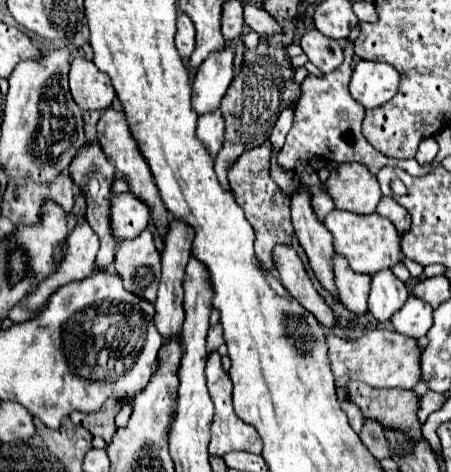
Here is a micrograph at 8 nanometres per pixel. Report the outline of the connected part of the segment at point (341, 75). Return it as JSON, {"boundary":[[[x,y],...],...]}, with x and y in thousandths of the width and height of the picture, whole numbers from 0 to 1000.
{"boundary":[[[772,81],[765,85],[763,129],[738,153],[698,161],[681,157],[681,165],[667,174],[667,208],[654,220],[654,258],[650,271],[636,284],[632,309],[619,322],[619,347],[627,356],[650,356],[654,343],[685,339],[685,331],[712,331],[721,339],[738,343],[800,343],[809,347],[827,369],[840,364],[849,352],[880,352],[902,360],[911,373],[938,373],[956,360],[960,347],[929,347],[920,335],[907,339],[878,339],[858,335],[840,318],[831,318],[809,288],[800,284],[800,254],[809,242],[809,229],[778,208],[772,180],[780,157],[780,125],[785,93]]]}

